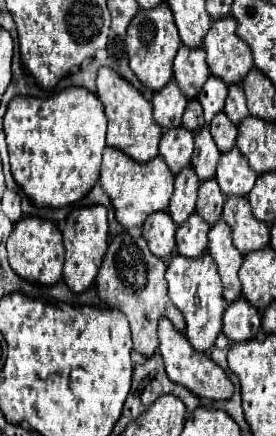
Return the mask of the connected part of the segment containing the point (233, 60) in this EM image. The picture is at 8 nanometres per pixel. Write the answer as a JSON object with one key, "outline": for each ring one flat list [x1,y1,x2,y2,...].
{"outline":[[221,17,213,21,211,31,205,35,203,49,207,51,207,63,215,77,223,79,227,85,241,83,245,73,253,67,251,49,237,35,237,21]]}

